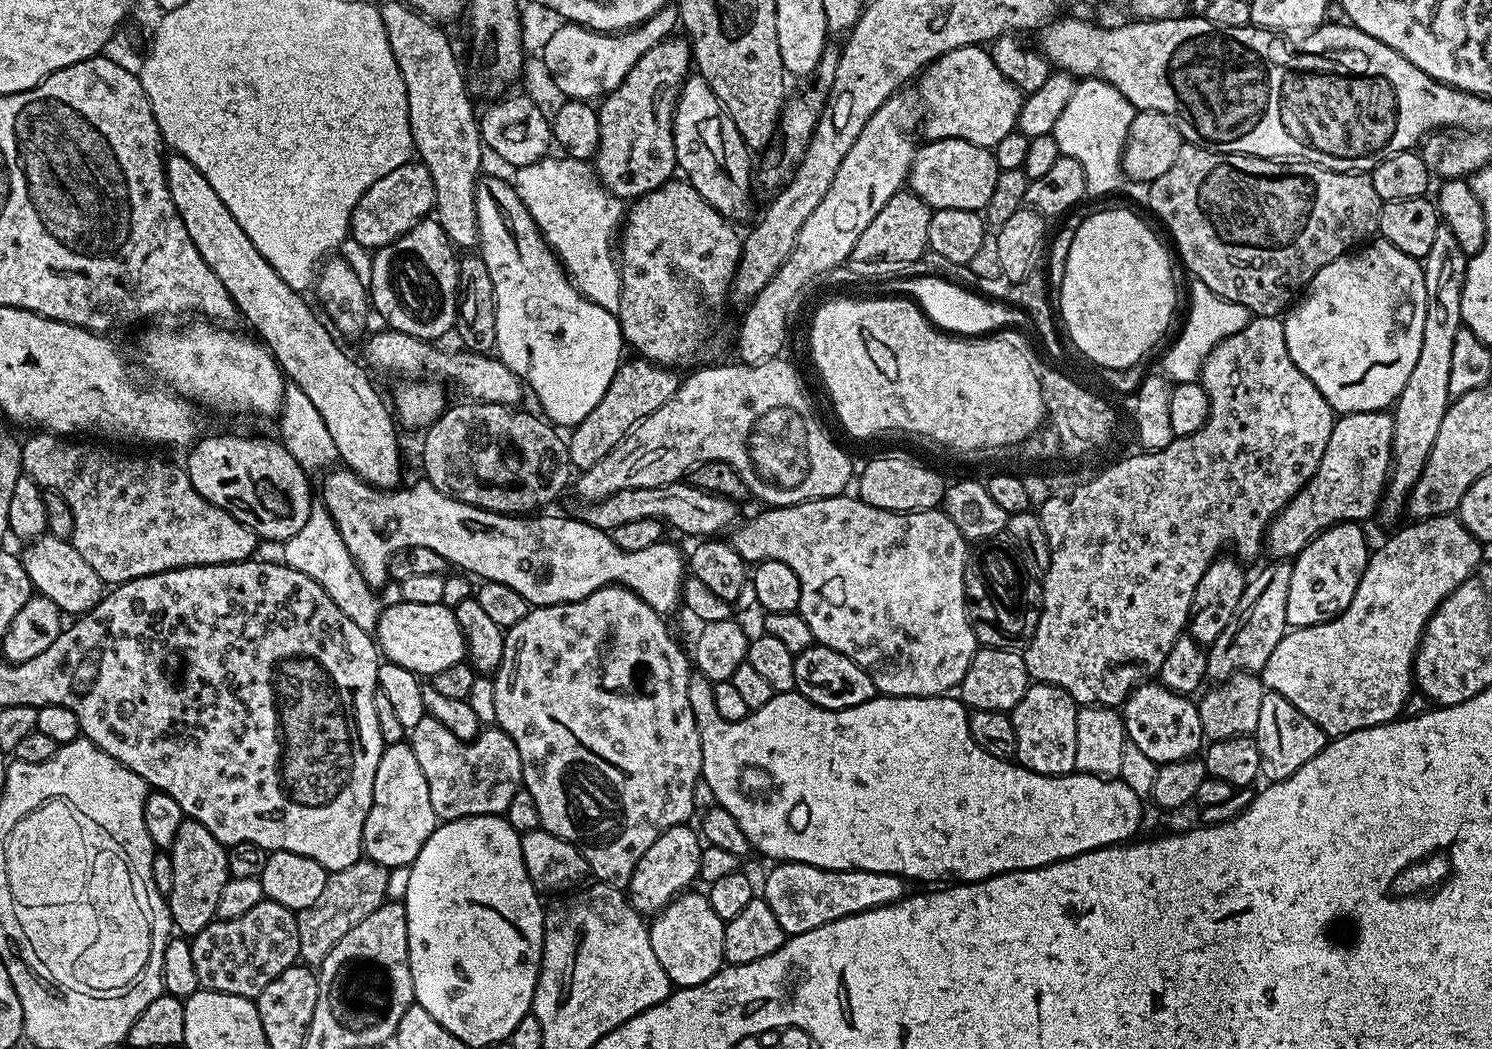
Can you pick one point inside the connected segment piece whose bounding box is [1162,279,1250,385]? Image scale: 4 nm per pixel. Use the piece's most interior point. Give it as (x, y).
(1211, 319)

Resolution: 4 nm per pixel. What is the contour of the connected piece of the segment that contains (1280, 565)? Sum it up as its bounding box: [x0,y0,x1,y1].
[1207,560,1292,682]

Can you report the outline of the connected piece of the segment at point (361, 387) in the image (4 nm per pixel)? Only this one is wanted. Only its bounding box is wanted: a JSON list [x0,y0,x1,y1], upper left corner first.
[164,155,400,489]

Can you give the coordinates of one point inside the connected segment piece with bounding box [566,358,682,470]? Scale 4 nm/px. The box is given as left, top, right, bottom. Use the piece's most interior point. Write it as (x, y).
(639, 387)

